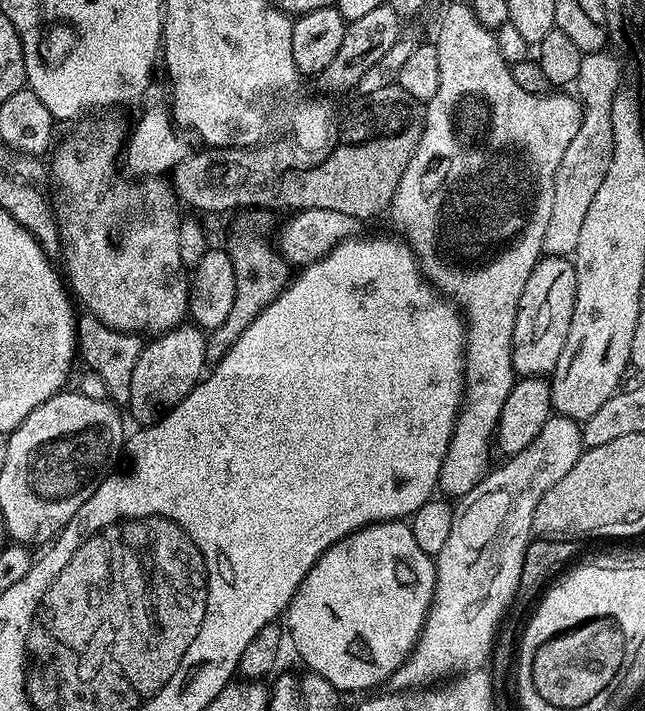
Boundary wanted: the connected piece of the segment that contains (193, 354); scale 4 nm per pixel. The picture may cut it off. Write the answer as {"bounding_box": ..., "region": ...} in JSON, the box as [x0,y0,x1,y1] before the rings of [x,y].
{"bounding_box":[126,322,208,425],"region":[[[191,322],[151,337],[138,354],[134,374],[130,377],[130,398],[126,408],[132,411],[133,418],[140,420],[141,425],[151,424],[178,406],[205,375],[207,347],[208,336]]]}

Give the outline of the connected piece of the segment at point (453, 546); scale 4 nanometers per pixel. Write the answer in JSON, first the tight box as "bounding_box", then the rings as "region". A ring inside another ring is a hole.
{"bounding_box":[390,414,584,690],"region":[[[554,414],[538,430],[538,438],[526,446],[516,456],[507,457],[501,468],[493,467],[484,479],[479,480],[469,492],[459,497],[455,505],[454,527],[450,529],[450,538],[446,546],[434,557],[436,565],[436,589],[432,605],[428,607],[428,616],[420,631],[418,642],[403,666],[396,671],[390,681],[396,690],[411,690],[423,686],[432,686],[447,681],[465,672],[474,672],[480,664],[492,655],[492,646],[498,635],[500,621],[509,611],[518,590],[522,574],[522,558],[528,545],[534,539],[532,515],[546,490],[560,481],[578,462],[583,454],[584,433],[581,425],[570,417]]]}

